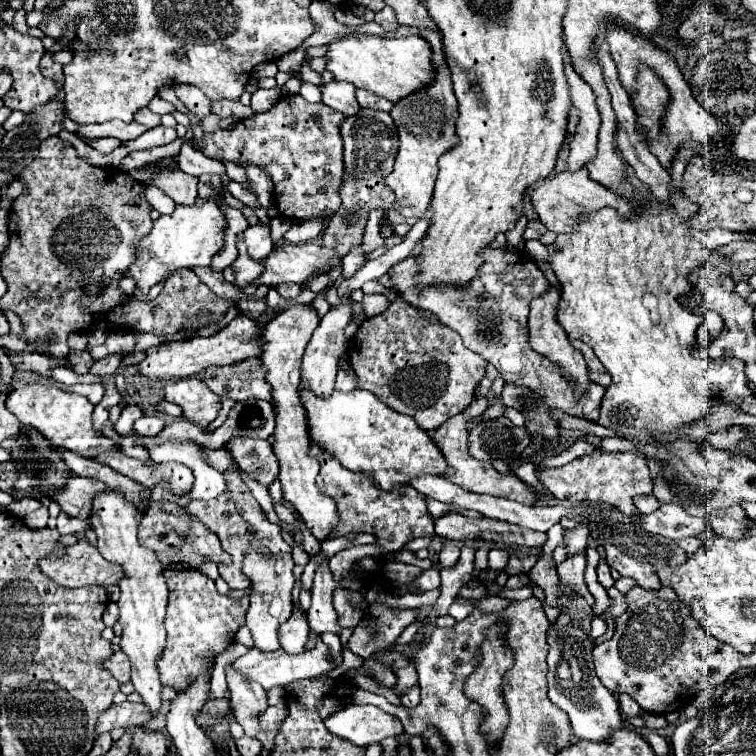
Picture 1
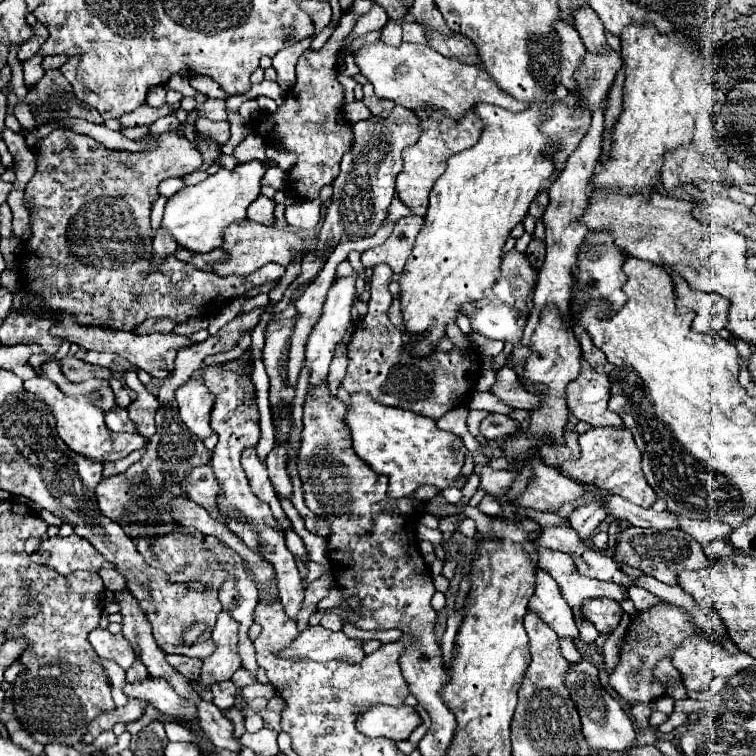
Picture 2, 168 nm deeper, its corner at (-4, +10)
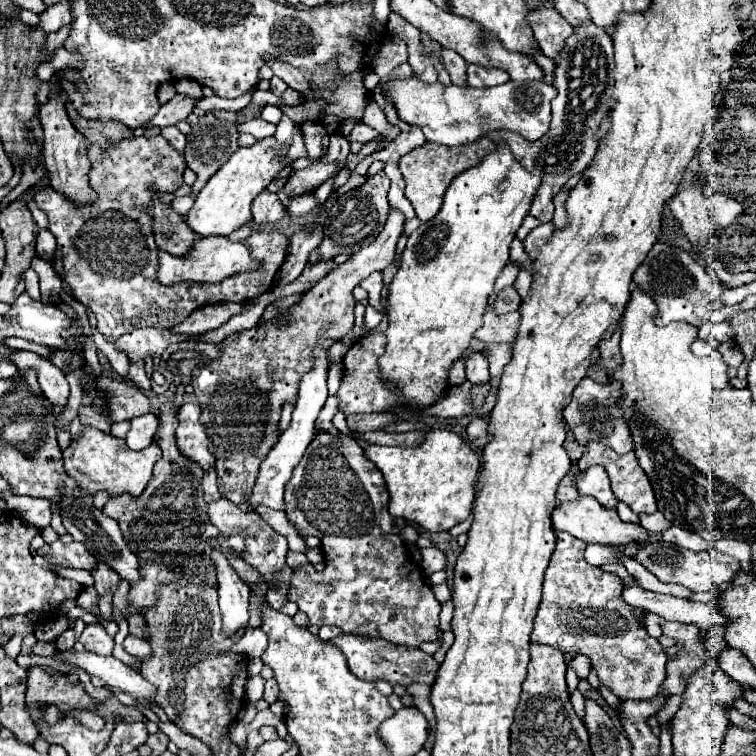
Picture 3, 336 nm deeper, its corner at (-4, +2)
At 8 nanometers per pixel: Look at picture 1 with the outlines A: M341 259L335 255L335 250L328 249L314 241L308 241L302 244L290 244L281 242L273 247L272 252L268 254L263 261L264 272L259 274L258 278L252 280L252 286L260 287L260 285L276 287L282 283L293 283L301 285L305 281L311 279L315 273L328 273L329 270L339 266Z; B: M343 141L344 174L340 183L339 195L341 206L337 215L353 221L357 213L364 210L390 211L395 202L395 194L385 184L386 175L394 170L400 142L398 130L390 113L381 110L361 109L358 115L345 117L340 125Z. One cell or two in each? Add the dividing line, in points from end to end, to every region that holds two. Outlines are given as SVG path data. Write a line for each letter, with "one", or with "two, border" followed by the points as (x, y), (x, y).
A: one
B: one

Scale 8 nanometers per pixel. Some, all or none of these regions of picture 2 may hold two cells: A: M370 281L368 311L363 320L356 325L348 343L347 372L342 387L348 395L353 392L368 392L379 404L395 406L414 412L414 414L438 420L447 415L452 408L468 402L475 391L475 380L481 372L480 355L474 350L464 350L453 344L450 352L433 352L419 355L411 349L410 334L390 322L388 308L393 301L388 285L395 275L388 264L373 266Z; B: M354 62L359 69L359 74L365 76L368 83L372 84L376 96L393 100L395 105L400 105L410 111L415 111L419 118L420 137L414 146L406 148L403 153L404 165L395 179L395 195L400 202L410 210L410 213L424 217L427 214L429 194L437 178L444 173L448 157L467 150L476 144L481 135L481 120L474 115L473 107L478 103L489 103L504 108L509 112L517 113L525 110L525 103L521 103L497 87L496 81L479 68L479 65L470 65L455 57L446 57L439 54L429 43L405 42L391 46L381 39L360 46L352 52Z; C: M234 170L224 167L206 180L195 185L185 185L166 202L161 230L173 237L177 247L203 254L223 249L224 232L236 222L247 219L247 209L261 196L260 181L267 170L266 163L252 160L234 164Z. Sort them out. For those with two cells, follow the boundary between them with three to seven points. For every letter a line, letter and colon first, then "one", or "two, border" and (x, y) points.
A: one
B: two, border (472, 109), (469, 108), (458, 118), (426, 105), (415, 111)
C: one

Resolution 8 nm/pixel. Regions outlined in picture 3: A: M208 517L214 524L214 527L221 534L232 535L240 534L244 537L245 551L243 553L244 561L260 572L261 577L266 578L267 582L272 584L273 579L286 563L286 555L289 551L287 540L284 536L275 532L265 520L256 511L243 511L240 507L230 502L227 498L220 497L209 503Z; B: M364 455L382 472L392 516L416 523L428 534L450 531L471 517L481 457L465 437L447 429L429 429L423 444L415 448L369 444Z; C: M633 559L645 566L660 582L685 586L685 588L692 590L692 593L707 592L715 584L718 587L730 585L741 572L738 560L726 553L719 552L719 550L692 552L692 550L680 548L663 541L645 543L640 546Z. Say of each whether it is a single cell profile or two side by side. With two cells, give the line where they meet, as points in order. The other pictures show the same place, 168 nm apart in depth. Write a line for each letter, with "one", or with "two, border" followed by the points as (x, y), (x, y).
A: one
B: one
C: one

